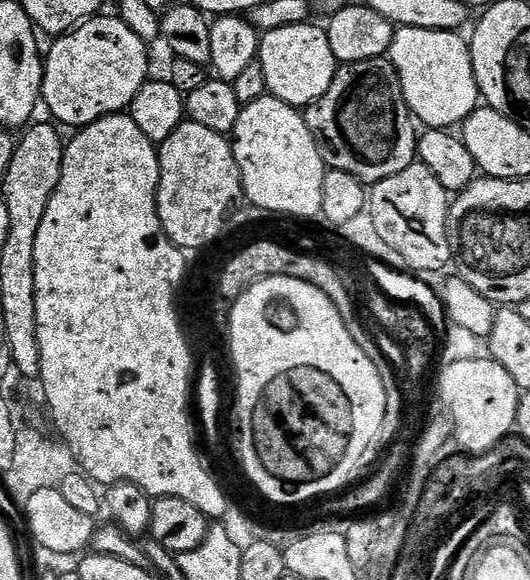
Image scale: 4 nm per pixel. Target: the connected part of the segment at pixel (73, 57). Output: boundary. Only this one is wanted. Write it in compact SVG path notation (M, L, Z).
M102 17L88 18L74 29L55 37L51 41L54 43L51 44L50 51L48 49L45 51L41 101L50 109L49 117L63 127L64 125L74 126L73 128L90 126L96 120L107 118L110 114L129 111L140 88L151 77L150 54L146 51L149 50L148 43L140 40L140 36L136 36L136 32L132 32L132 28L124 24L122 17Z

